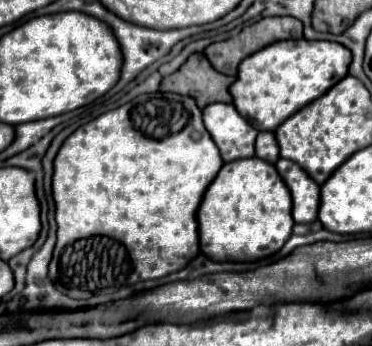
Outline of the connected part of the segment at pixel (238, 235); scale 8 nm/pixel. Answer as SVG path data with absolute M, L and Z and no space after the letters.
M257 157L229 161L221 167L219 175L205 191L205 197L197 211L197 221L199 221L201 251L213 261L257 261L271 257L285 245L285 239L289 239L291 229L295 225L291 217L289 189L285 187L283 179L277 175L275 165L265 163L263 159Z

